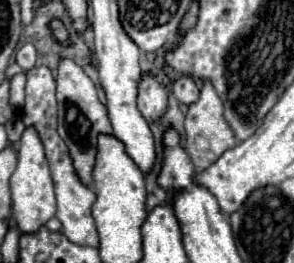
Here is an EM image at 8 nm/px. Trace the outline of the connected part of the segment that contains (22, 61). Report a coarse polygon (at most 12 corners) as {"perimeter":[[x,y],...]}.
{"perimeter":[[32,44],[16,52],[16,62],[24,72],[36,62],[36,48]]}

